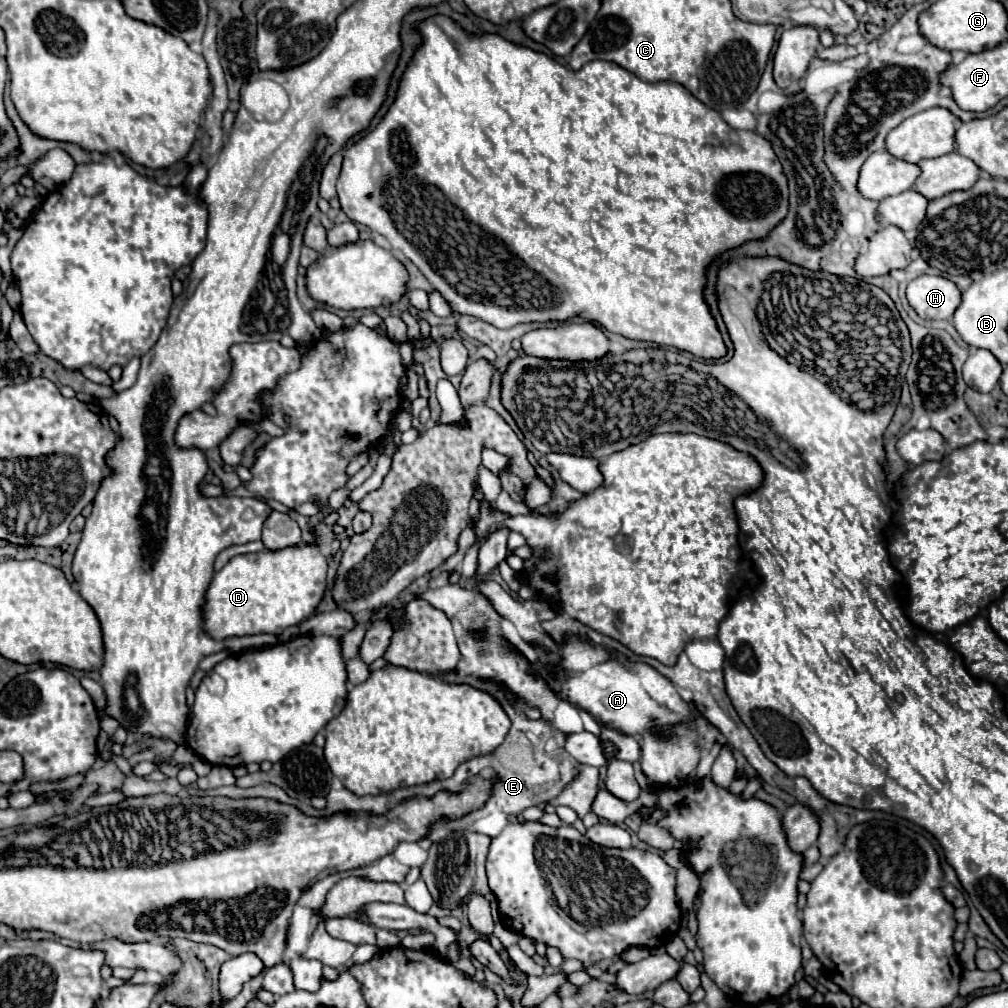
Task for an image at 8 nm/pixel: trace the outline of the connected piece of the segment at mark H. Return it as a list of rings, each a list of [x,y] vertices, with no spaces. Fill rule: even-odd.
[[[919,276],[907,286],[907,300],[925,320],[949,320],[959,306],[961,290],[941,276]]]

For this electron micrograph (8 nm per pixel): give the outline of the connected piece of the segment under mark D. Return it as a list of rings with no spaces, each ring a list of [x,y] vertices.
[[[299,544],[287,546],[287,550],[263,550],[257,554],[241,554],[227,562],[227,566],[215,572],[213,582],[207,590],[207,602],[203,608],[205,632],[215,638],[227,636],[245,636],[245,634],[281,634],[289,626],[301,624],[305,618],[315,614],[315,608],[323,600],[327,588],[327,558],[321,554],[317,544]]]

